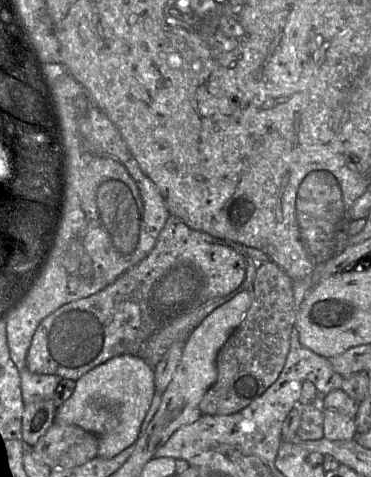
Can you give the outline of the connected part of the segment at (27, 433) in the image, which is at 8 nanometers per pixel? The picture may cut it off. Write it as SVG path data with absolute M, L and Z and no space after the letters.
M38 399L24 404L21 436L32 448L55 422L56 407L51 400Z

